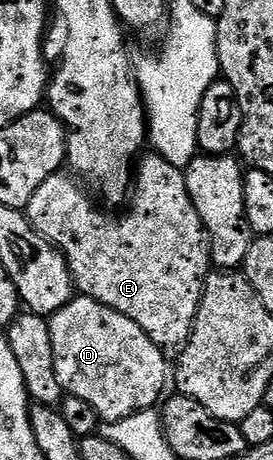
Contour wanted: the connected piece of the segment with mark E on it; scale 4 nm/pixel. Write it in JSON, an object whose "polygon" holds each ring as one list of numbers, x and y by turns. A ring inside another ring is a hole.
{"polygon":[[145,153,134,170,136,199,121,218,111,218,95,210,91,200,76,187,75,181,75,177,64,172,51,174,42,180,26,207,28,223,64,253,76,289,83,297,98,300,98,304,106,304,106,308,114,308,114,312,122,312,122,316,134,320,134,324,154,340,165,358,179,358,192,335,204,282,213,269,210,236,206,224,202,224,202,216,198,216,198,208,194,208,190,200,183,169,170,164,170,160,158,153]]}

